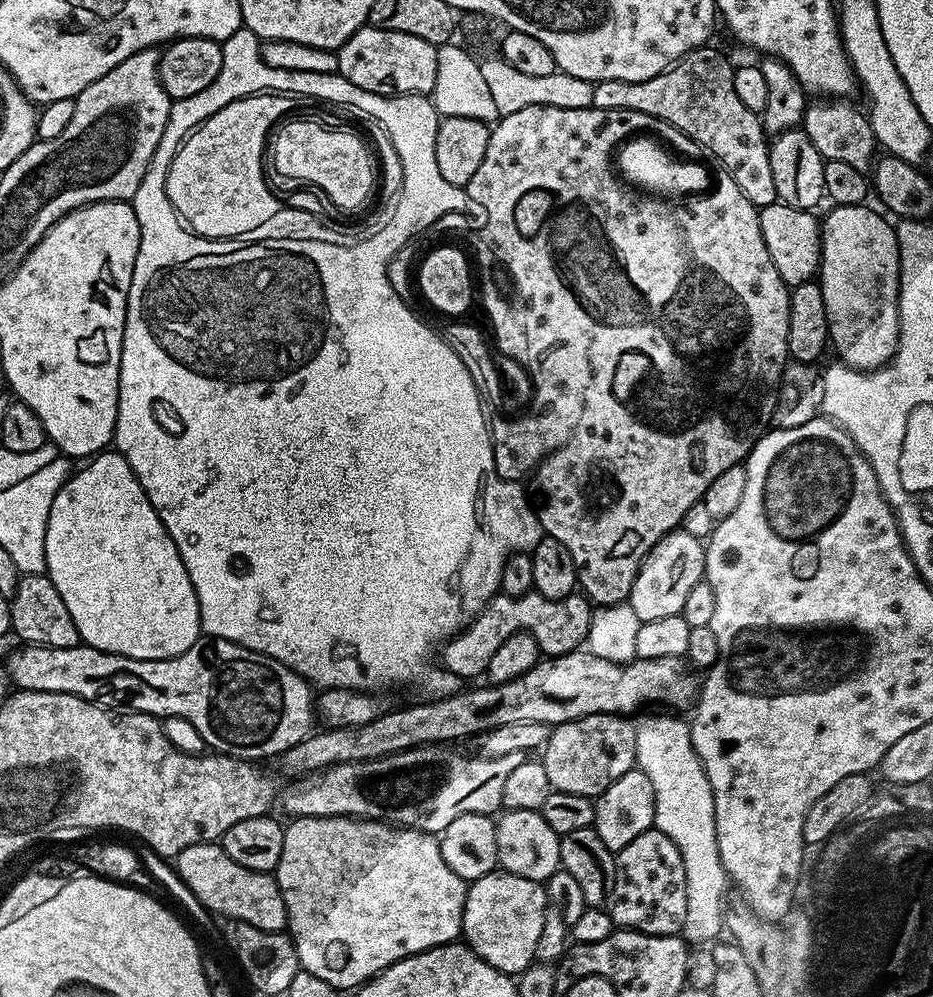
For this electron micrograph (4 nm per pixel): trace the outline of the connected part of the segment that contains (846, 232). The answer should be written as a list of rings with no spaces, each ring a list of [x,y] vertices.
[[[867,203],[855,204],[854,206],[842,206],[837,204],[829,207],[828,217],[823,217],[820,225],[820,270],[818,273],[818,283],[822,290],[822,302],[826,302],[826,322],[828,323],[828,338],[831,347],[836,347],[836,352],[841,361],[847,364],[849,368],[858,368],[861,370],[871,370],[882,368],[891,360],[892,356],[898,350],[900,341],[900,311],[898,302],[900,301],[900,251],[896,241],[895,227],[887,224],[874,209],[868,208]]]

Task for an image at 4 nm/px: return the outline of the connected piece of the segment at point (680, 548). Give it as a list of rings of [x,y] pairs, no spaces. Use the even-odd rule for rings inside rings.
[[[677,530],[666,533],[644,555],[634,578],[632,593],[627,599],[627,603],[632,605],[634,614],[638,614],[640,621],[680,615],[682,605],[686,603],[690,590],[704,579],[705,547],[705,541],[694,538],[694,534],[686,534],[682,530]]]

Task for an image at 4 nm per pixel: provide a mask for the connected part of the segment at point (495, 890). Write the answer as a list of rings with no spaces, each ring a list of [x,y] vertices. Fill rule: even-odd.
[[[497,870],[468,884],[462,936],[468,947],[477,956],[481,956],[491,968],[497,968],[505,974],[519,974],[526,971],[528,965],[536,959],[534,946],[538,946],[538,937],[542,935],[542,922],[548,911],[548,894],[543,883]]]

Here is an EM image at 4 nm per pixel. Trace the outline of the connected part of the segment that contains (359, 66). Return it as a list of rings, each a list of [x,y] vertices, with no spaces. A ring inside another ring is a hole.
[[[365,26],[359,28],[351,38],[335,53],[335,67],[341,76],[346,77],[354,86],[362,86],[362,90],[370,90],[383,96],[407,96],[409,94],[430,94],[435,88],[438,58],[437,45],[426,42],[422,38],[414,38],[414,34],[398,34],[390,30]]]

